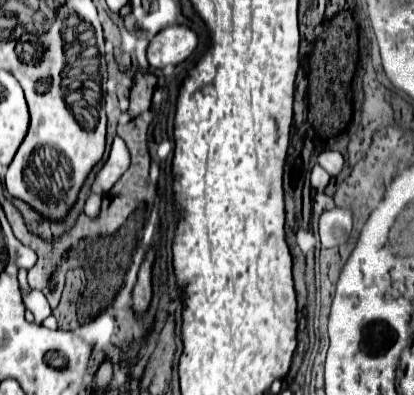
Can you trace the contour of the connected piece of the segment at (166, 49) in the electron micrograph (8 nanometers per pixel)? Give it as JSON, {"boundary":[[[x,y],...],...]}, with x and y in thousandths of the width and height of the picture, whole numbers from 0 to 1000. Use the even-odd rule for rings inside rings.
{"boundary":[[[406,63],[372,89],[357,119],[357,154],[372,175],[440,159],[473,124],[473,84],[444,63]]]}

